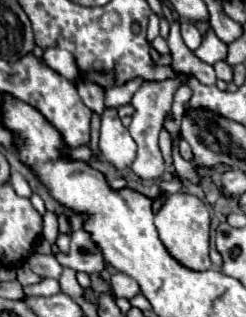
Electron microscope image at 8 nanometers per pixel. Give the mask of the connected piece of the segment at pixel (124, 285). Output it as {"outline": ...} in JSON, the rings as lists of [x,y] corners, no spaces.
{"outline":[[[114,274],[112,276],[112,290],[118,298],[126,298],[126,300],[132,300],[138,292],[140,292],[140,286],[136,280],[132,280],[130,276],[126,274]]]}

